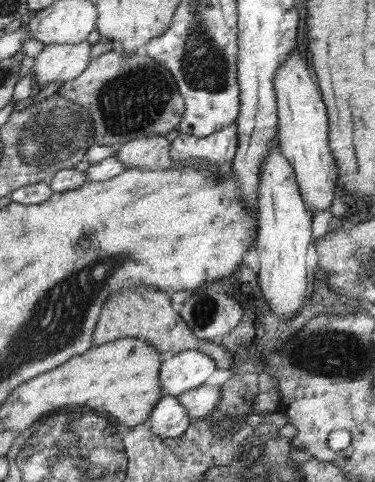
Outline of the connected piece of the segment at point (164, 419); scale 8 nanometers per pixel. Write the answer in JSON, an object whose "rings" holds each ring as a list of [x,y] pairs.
{"rings":[[[165,395],[155,407],[147,423],[155,435],[175,439],[189,427],[192,421],[193,419],[187,417],[187,410],[181,406],[177,397]]]}

